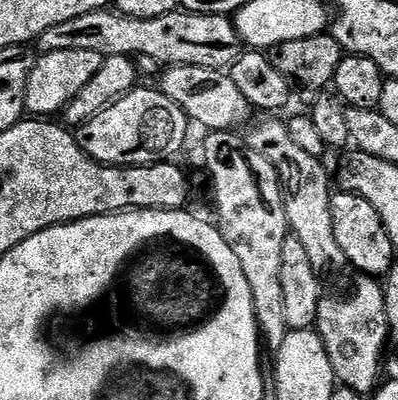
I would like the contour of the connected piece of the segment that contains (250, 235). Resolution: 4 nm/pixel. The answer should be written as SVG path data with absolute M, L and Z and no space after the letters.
M216 130L205 137L202 150L206 153L210 182L214 185L217 221L222 225L224 240L228 240L240 260L240 268L244 268L248 288L252 288L261 341L265 349L267 346L270 352L276 352L291 330L284 316L284 288L280 288L280 255L284 253L284 240L290 229L284 212L282 184L274 164L252 149L241 133Z

